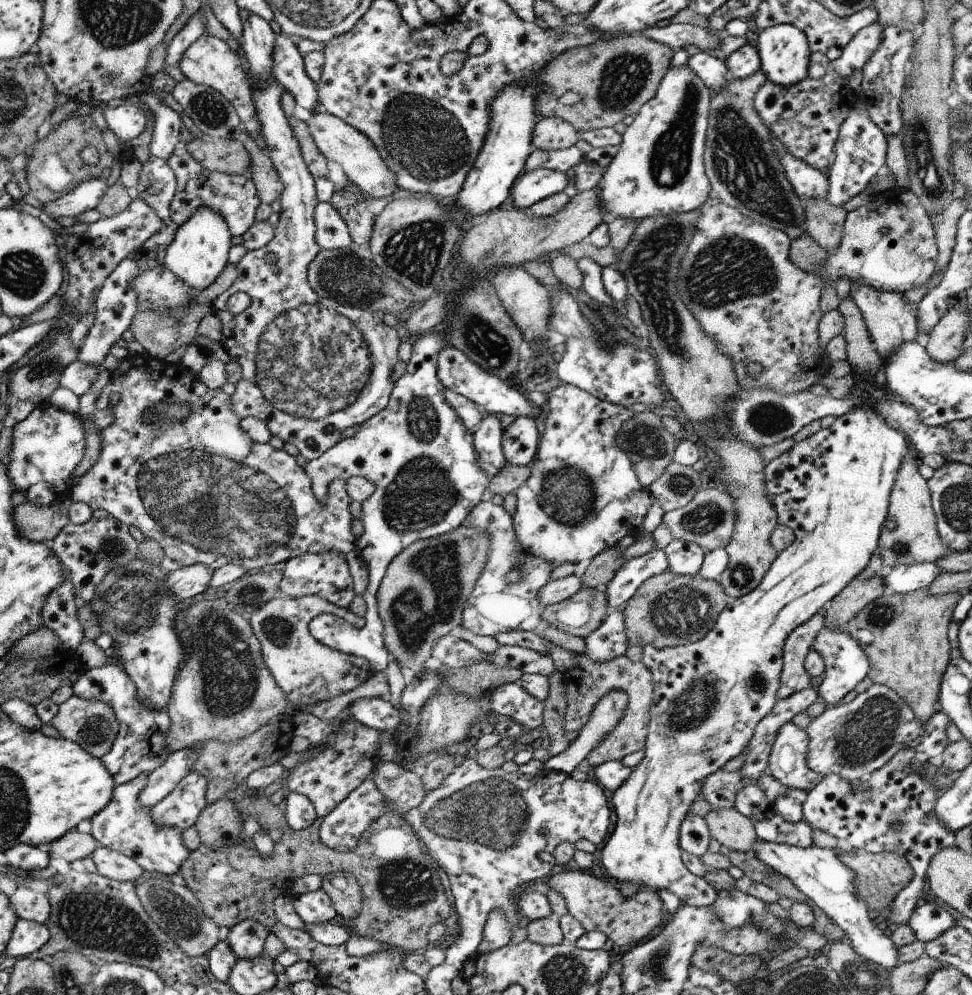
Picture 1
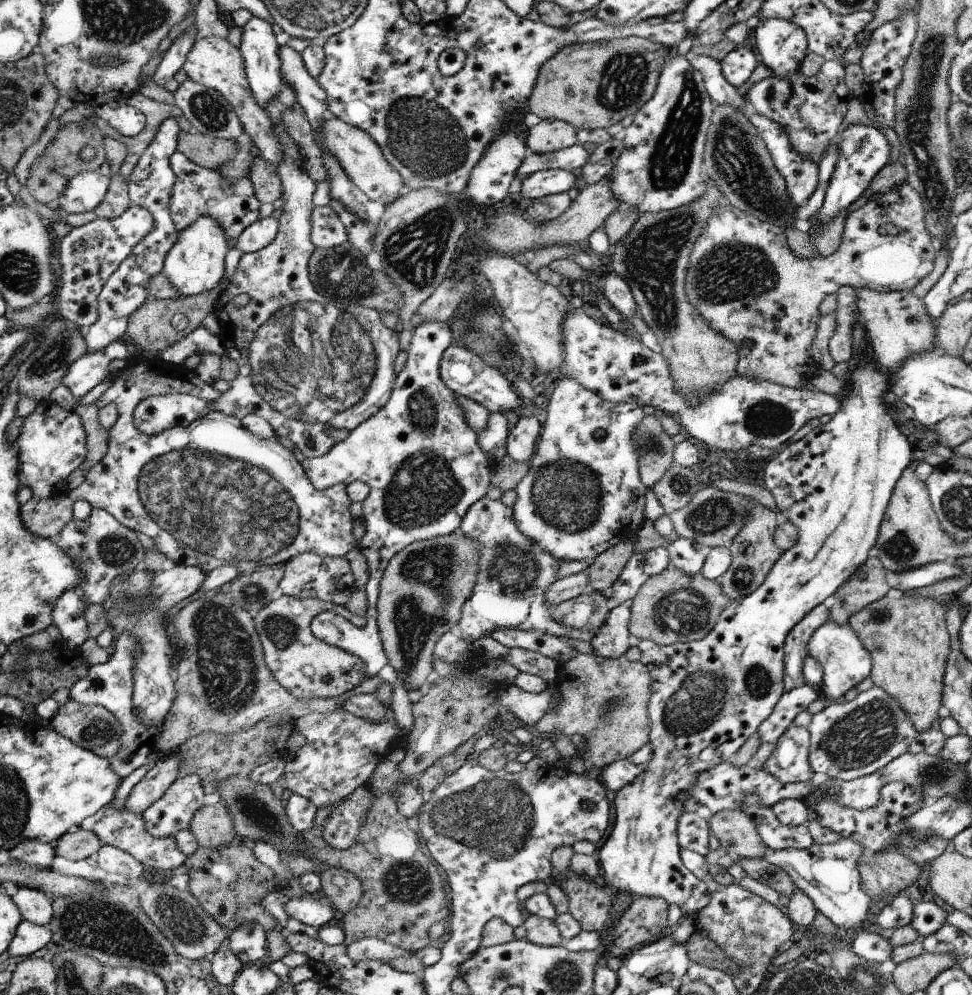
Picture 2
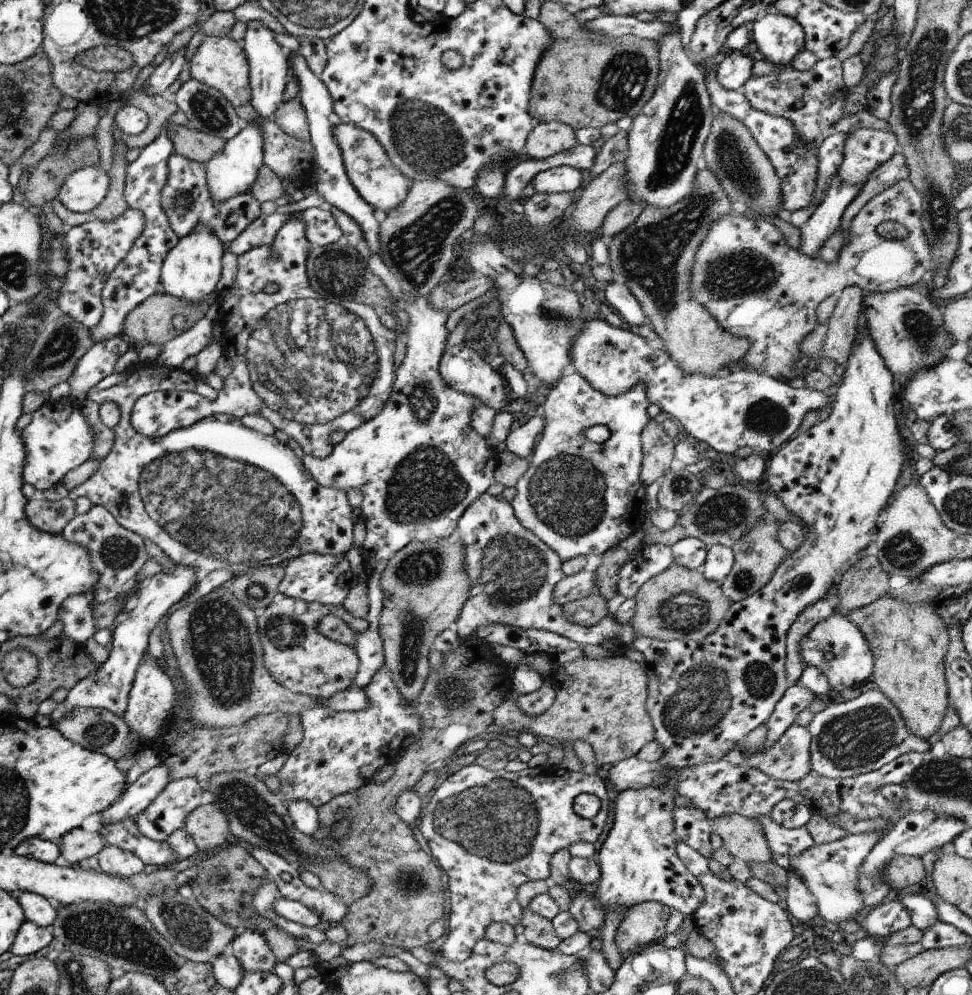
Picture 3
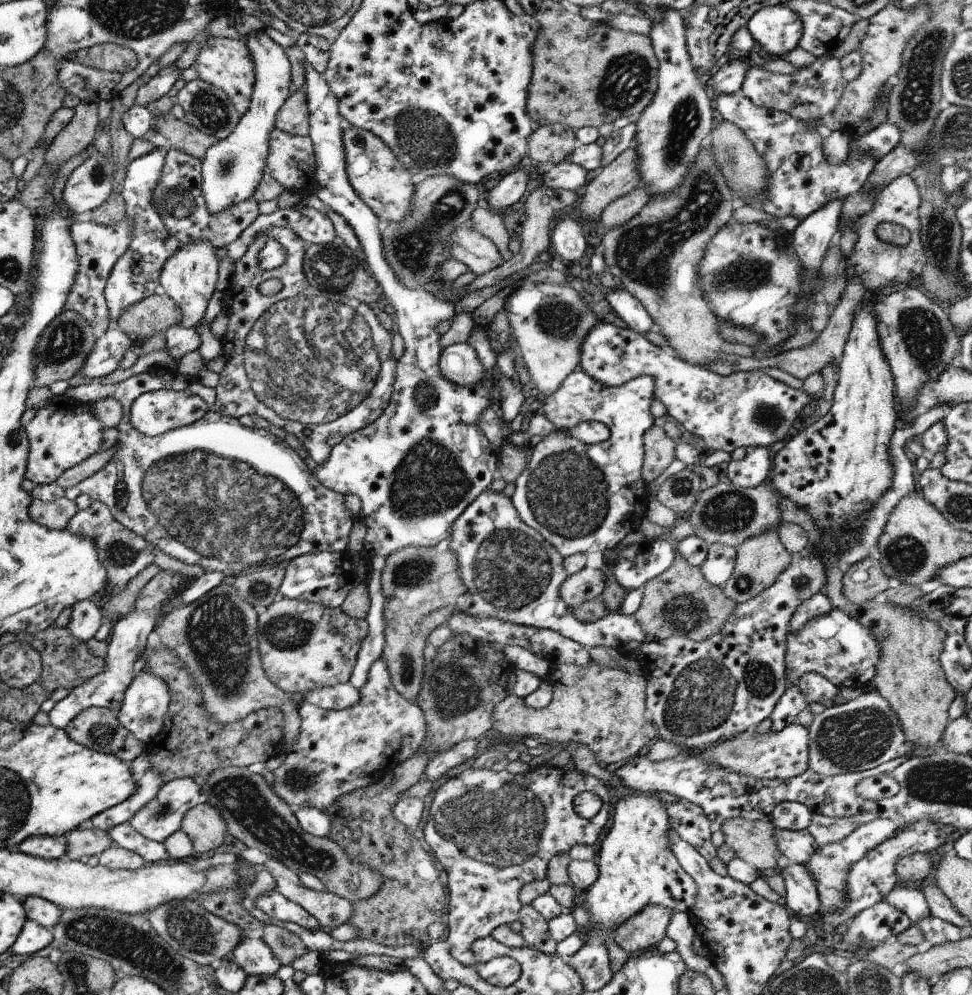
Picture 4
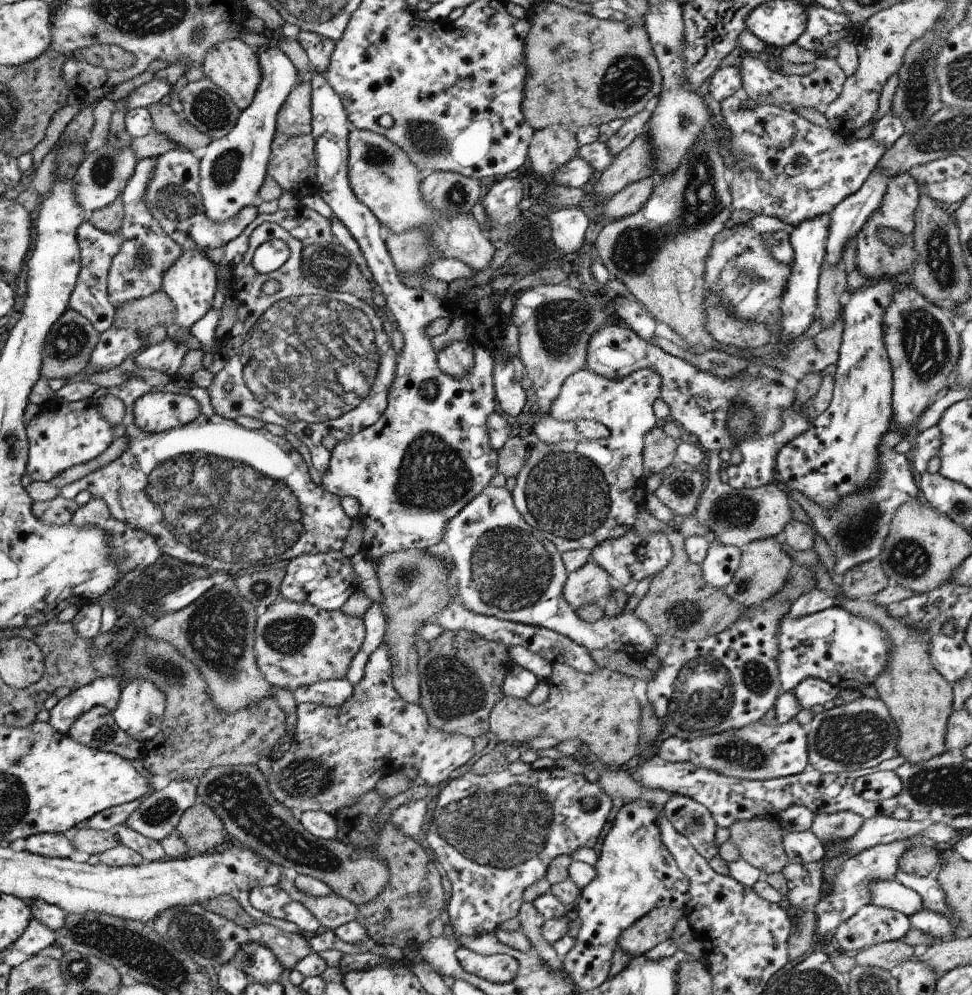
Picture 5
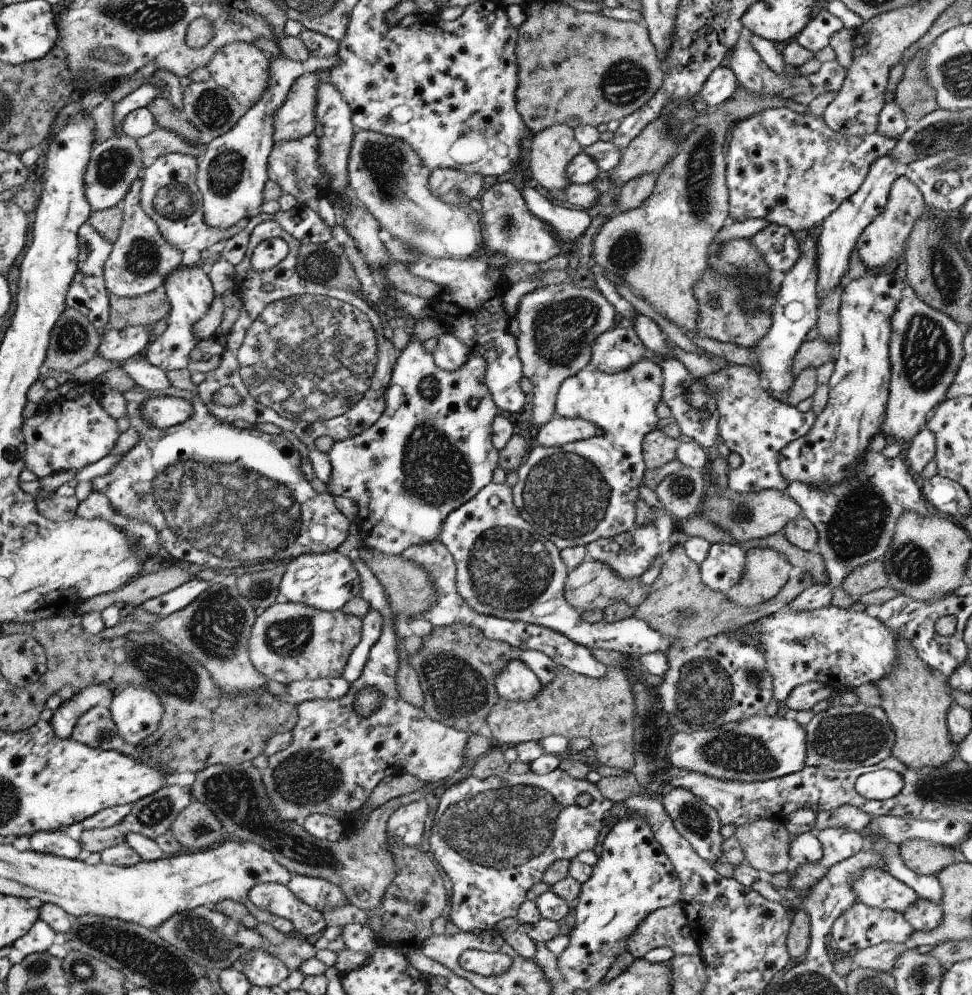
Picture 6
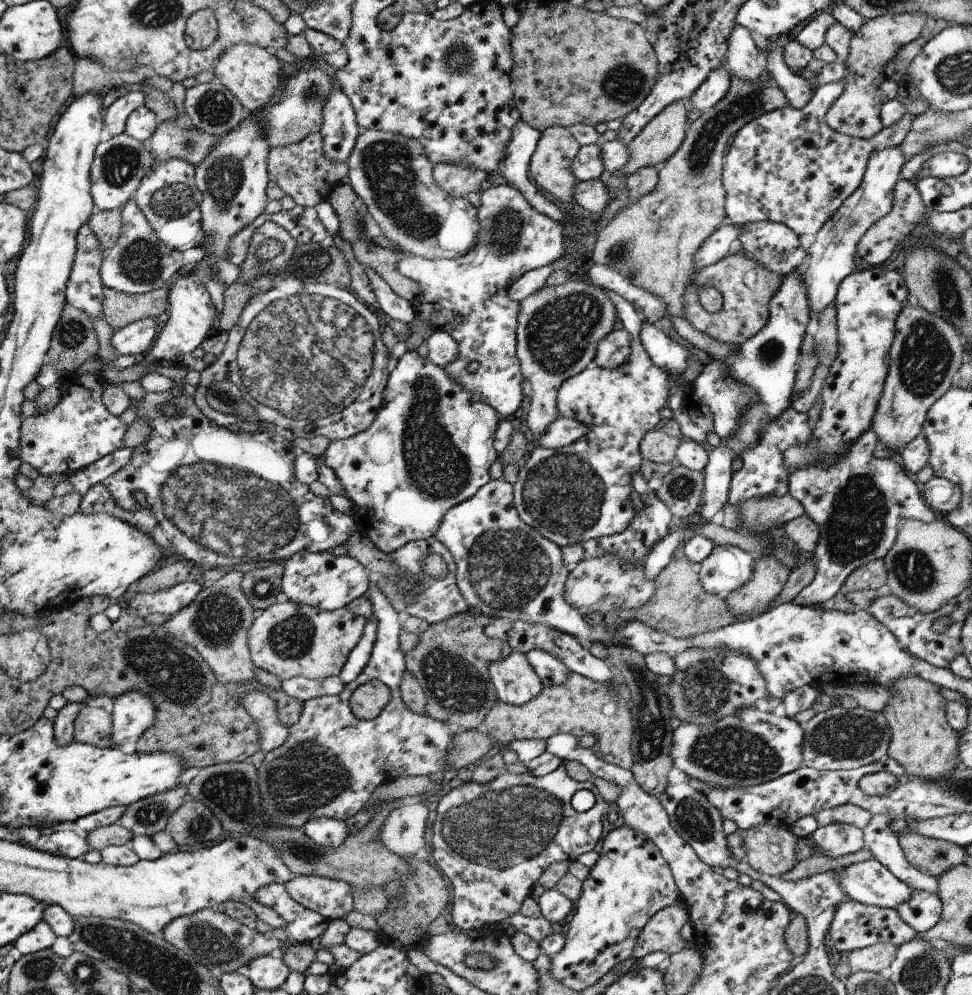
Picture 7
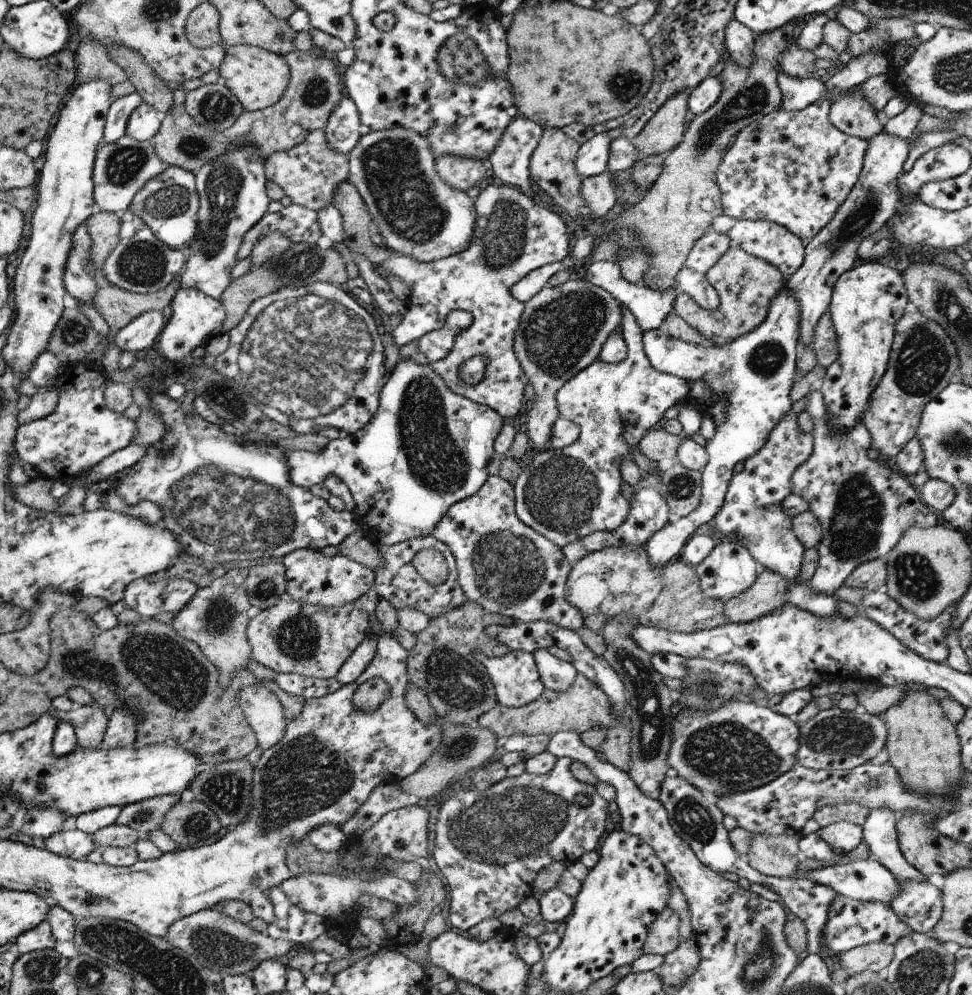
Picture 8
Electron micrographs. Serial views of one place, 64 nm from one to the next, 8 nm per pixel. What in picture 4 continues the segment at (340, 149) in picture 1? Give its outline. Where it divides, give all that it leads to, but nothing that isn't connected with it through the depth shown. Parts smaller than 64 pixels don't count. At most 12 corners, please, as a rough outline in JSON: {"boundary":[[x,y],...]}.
{"boundary":[[342,134],[358,198],[388,222],[410,214],[417,177],[376,134]]}

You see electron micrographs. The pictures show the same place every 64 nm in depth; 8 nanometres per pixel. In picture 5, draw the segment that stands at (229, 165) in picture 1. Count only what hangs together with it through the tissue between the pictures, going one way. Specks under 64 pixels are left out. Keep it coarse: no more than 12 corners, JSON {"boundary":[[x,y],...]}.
{"boundary":[[166,102],[148,107],[153,131],[194,152],[210,144]]}

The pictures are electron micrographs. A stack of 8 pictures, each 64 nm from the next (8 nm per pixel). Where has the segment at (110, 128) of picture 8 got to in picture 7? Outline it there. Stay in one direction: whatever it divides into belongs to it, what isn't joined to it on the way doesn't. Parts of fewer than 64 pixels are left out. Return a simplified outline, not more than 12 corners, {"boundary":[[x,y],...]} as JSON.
{"boundary":[[129,92],[105,112],[109,138],[125,133],[128,118],[145,105],[144,92]]}

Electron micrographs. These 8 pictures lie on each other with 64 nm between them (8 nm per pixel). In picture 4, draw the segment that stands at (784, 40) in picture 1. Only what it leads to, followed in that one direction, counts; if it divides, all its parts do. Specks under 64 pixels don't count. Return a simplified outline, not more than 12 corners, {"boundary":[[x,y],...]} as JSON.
{"boundary":[[766,6],[748,31],[768,54],[782,57],[803,36],[800,14]]}

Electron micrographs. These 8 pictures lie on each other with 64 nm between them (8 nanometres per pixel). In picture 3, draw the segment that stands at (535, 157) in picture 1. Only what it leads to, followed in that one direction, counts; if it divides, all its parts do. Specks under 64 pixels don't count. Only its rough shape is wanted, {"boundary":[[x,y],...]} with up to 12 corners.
{"boundary":[[576,143],[545,159],[527,157],[505,176],[502,198],[518,199],[539,173],[566,165],[591,170],[596,152]]}

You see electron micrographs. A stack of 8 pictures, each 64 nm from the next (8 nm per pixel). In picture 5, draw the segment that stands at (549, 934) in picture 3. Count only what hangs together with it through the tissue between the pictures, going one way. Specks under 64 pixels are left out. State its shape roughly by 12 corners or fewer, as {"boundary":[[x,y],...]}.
{"boundary":[[523,902],[520,931],[550,970],[562,970],[562,958],[542,938],[545,920],[534,904]]}

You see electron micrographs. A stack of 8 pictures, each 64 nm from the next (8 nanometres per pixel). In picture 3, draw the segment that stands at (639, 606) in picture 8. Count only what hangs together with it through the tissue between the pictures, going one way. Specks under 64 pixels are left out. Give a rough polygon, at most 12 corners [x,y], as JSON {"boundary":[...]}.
{"boundary":[[595,572],[564,576],[554,586],[554,602],[566,604],[598,592]]}

